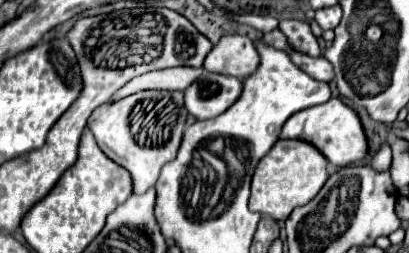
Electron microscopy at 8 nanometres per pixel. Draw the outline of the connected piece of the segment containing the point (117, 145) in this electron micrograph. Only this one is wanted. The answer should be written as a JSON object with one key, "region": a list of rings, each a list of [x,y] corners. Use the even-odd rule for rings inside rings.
{"region":[[[140,92],[132,94],[132,96],[126,96],[126,98],[120,98],[116,102],[106,102],[106,104],[100,104],[92,116],[88,118],[88,128],[90,132],[94,134],[100,150],[112,158],[114,162],[118,162],[120,166],[124,166],[130,174],[132,174],[132,180],[134,180],[134,192],[136,194],[142,194],[146,192],[150,186],[156,184],[158,176],[160,176],[160,170],[166,162],[170,162],[172,158],[176,158],[178,154],[178,148],[180,148],[180,142],[182,142],[182,134],[184,134],[184,128],[186,128],[186,118],[188,118],[188,112],[184,108],[184,92],[180,94],[172,94],[172,102],[176,102],[176,106],[180,106],[180,110],[176,110],[176,126],[172,126],[172,134],[168,134],[168,138],[164,138],[164,142],[156,142],[156,146],[144,146],[144,142],[136,140],[134,134],[130,132],[130,118],[128,114],[132,112],[132,106],[136,106],[136,98],[140,98]]]}

